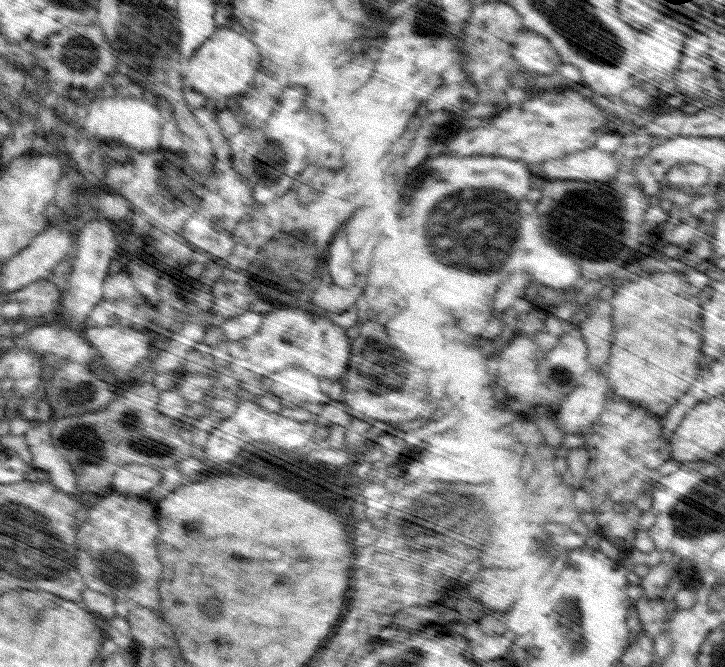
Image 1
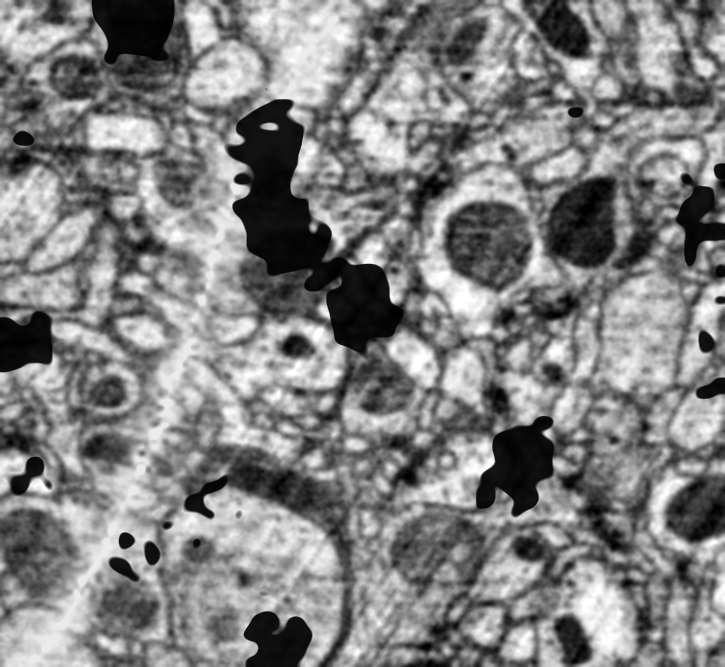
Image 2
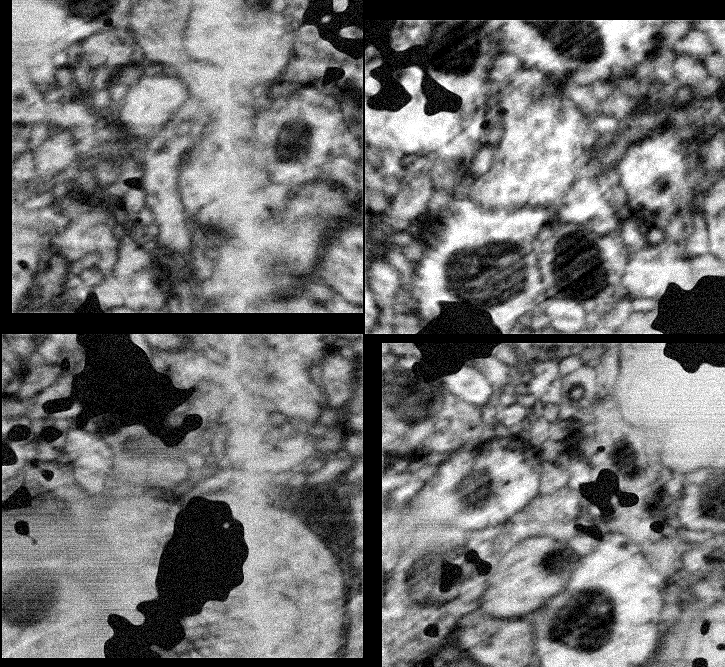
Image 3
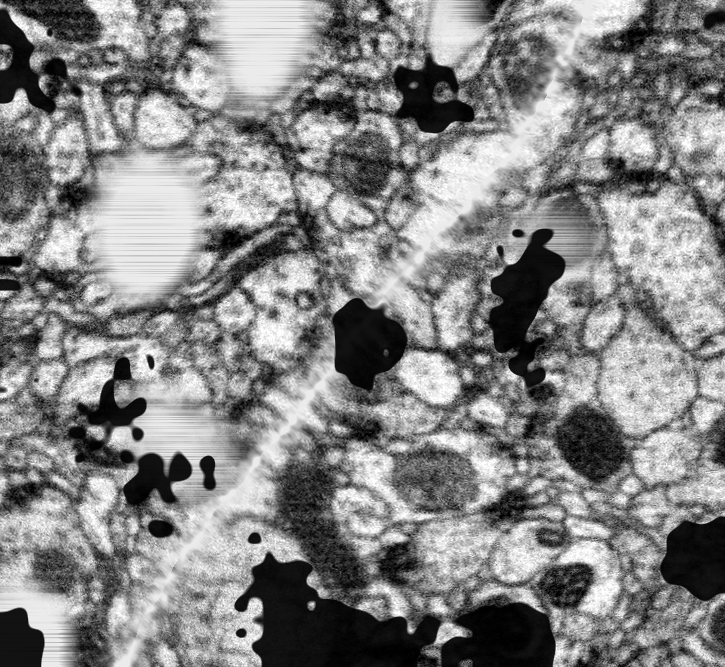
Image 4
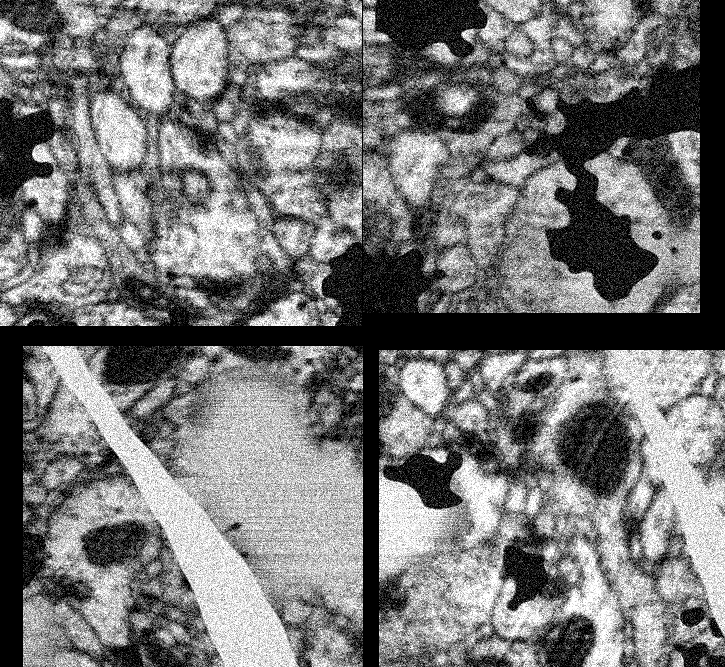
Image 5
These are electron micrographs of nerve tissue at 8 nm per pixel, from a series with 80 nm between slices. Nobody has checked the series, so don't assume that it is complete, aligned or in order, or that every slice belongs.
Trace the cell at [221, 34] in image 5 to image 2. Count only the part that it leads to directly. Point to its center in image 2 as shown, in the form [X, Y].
[231, 71]

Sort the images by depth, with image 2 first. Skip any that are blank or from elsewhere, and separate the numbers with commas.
2, 1, 3, 5, 4

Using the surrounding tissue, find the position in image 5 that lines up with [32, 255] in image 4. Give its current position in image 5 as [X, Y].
[20, 285]

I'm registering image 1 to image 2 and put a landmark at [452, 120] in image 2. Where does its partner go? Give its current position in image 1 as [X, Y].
[450, 108]

